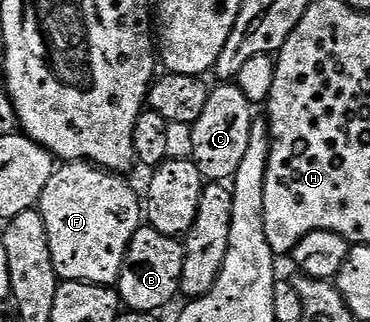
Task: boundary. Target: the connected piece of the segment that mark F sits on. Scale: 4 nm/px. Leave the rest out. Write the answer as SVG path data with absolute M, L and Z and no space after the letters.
M62 162L60 166L56 168L47 181L46 188L43 189L42 197L39 202L39 210L43 217L43 225L47 225L47 241L51 245L51 261L55 265L55 273L58 280L67 283L94 283L100 287L113 287L116 284L119 273L123 269L123 261L125 260L125 254L129 248L129 242L131 237L137 231L137 228L142 226L143 223L143 203L137 195L133 192L133 187L128 183L128 178L122 177L120 174L114 173L103 167L95 167L92 163L67 163Z

